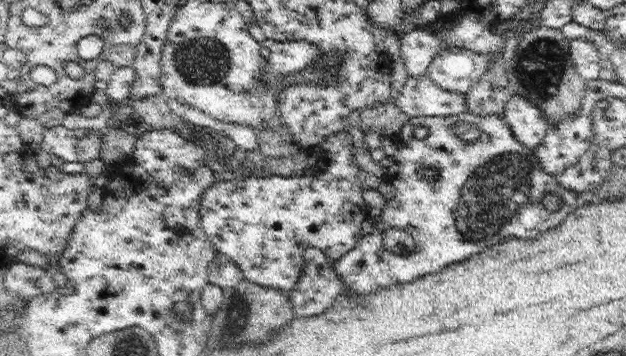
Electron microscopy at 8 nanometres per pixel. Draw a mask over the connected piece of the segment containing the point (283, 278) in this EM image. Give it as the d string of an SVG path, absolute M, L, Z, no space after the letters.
M348 130L326 137L320 144L320 159L326 163L316 163L314 169L305 169L304 175L280 177L236 178L232 181L216 181L214 186L204 191L200 201L201 229L208 234L208 239L228 259L242 270L245 280L262 287L269 287L282 292L292 292L302 275L303 253L306 248L322 250L330 263L339 260L350 251L362 236L362 223L369 221L369 207L363 199L363 188L359 181L361 169L353 159L355 148Z

